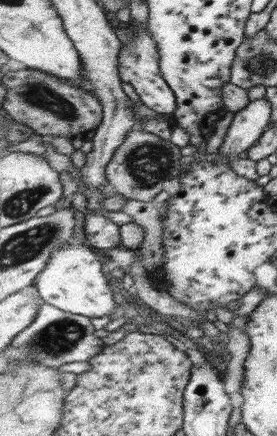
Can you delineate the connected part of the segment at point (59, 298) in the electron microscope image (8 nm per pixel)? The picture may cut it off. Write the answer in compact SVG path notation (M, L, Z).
M85 243L63 245L57 251L53 251L48 267L38 275L34 284L44 302L72 314L95 319L111 315L117 307L115 292L103 273L103 263L98 251Z

